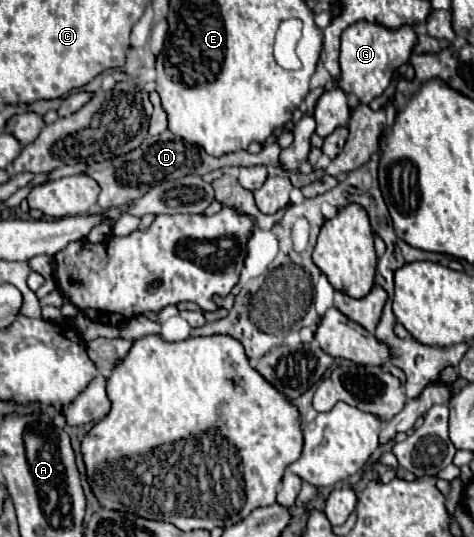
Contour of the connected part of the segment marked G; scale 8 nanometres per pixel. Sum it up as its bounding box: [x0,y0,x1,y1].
[339,21,417,103]

